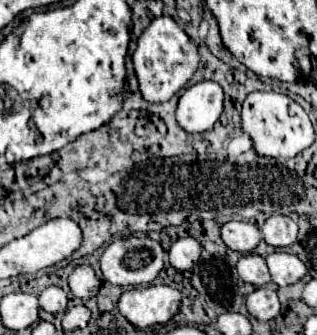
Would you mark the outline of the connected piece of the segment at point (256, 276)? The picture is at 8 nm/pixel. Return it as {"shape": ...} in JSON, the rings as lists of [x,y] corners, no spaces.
{"shape":[[[244,254],[244,256],[240,256],[236,268],[238,268],[240,278],[244,282],[254,284],[256,288],[260,288],[260,286],[264,286],[264,284],[270,282],[268,266],[266,266],[264,258],[258,256],[258,254]]]}

